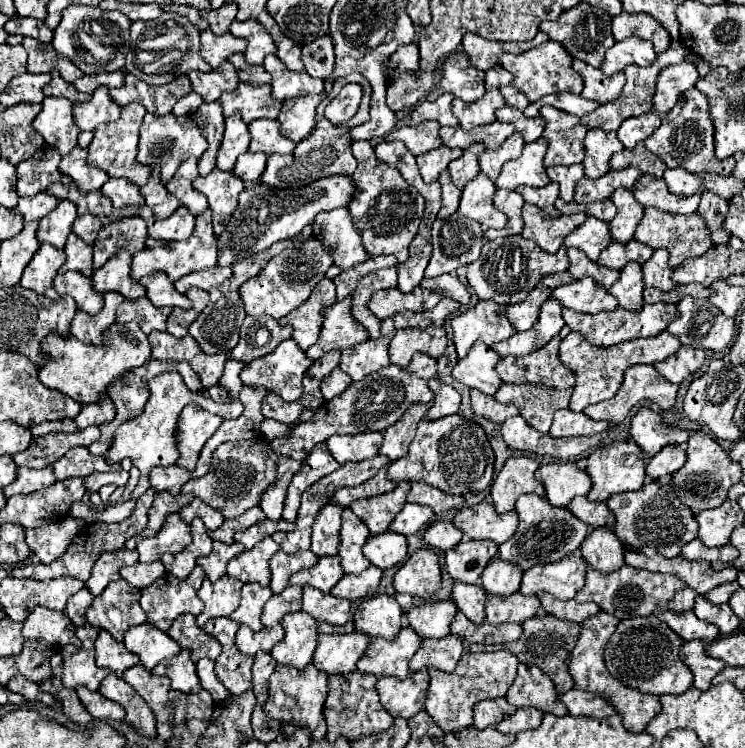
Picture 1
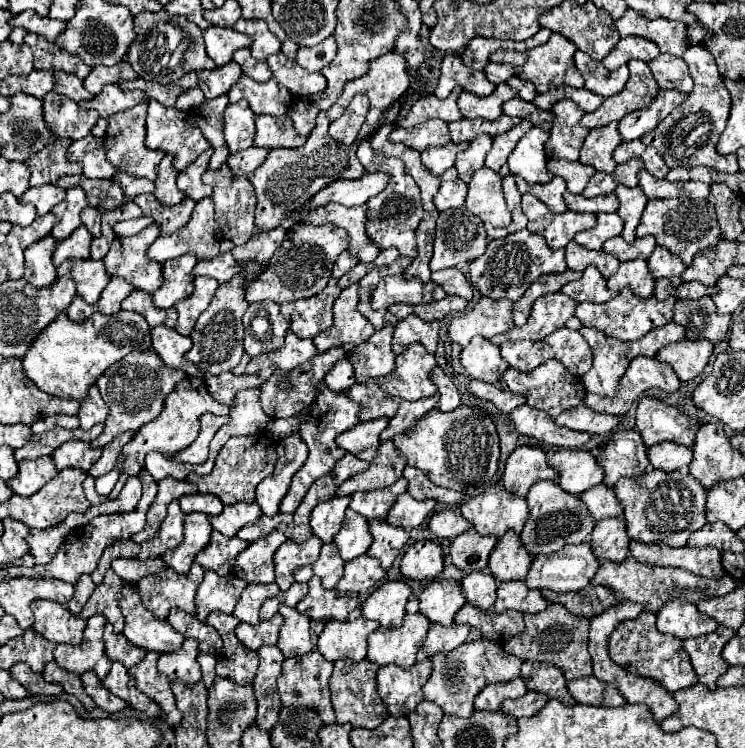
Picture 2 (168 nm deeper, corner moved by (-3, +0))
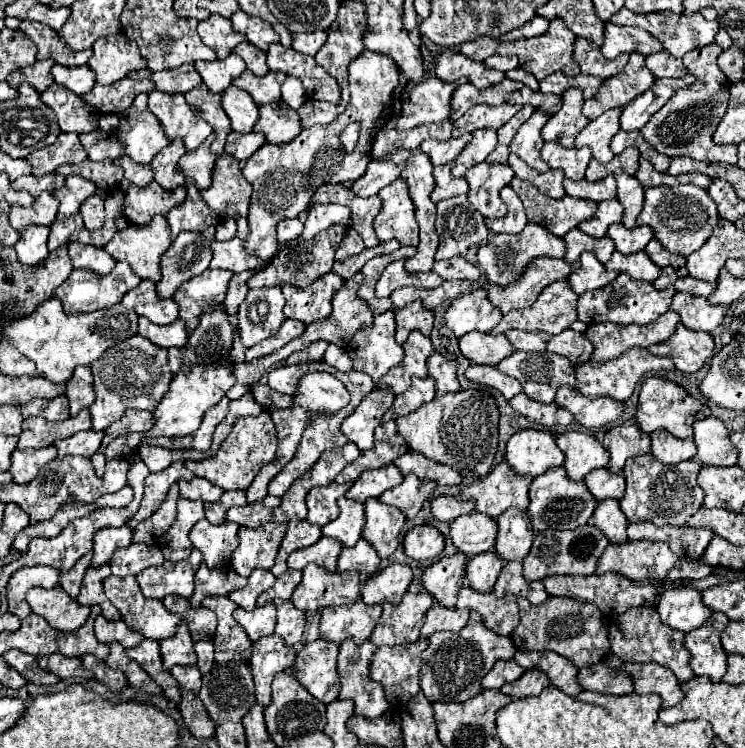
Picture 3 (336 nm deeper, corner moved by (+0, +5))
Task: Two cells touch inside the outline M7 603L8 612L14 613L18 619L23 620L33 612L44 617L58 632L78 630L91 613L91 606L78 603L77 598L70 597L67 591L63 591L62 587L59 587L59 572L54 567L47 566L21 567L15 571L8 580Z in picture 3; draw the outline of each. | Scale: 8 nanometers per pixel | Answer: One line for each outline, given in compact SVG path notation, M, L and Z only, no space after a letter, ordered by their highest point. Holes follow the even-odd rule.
M21 567L8 580L8 612L14 613L20 620L25 619L31 613L31 607L26 600L28 590L37 587L54 589L54 587L58 586L59 572L54 567Z
M62 587L32 588L26 594L31 612L41 615L58 632L78 630L91 613L91 606L78 603Z

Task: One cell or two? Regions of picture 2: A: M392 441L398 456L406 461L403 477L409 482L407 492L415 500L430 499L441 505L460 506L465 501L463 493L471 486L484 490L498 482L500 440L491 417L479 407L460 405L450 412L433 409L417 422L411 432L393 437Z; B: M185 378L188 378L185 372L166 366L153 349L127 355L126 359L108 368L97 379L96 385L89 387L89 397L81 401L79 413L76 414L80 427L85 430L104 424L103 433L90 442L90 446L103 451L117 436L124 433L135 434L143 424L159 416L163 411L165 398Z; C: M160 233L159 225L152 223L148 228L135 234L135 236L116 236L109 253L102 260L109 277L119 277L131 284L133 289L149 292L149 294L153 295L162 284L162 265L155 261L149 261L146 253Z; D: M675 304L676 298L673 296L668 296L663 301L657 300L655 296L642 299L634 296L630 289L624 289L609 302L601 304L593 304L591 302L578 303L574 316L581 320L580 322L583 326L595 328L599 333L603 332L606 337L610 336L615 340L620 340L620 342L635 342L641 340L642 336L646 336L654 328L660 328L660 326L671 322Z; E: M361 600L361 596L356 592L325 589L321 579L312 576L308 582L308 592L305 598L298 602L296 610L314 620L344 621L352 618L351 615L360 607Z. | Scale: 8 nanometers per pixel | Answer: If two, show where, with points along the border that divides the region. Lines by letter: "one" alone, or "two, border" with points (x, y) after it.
A: two, border (406, 465), (412, 465), (420, 469), (434, 483), (462, 494)
B: two, border (96, 384), (98, 392), (109, 409), (104, 423)
C: one
D: one
E: one

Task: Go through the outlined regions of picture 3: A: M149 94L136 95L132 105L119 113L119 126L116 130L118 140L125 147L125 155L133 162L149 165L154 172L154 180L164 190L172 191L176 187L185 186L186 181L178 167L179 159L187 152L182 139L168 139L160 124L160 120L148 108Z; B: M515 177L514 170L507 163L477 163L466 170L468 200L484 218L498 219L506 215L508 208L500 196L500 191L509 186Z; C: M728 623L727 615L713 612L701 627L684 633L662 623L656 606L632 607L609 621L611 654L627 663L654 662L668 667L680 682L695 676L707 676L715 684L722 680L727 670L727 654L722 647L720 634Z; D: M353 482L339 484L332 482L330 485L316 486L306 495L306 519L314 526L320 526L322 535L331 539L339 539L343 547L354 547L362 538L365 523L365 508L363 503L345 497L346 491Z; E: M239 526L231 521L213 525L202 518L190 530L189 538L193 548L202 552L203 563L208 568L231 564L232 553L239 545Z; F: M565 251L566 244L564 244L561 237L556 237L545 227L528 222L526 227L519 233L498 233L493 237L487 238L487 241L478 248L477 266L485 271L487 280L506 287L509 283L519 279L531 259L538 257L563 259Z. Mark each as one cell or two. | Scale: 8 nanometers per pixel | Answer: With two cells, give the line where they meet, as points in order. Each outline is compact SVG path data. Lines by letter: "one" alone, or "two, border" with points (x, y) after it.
A: two, border (170, 139), (169, 143), (150, 163)
B: one
C: two, border (685, 633), (683, 644), (689, 652), (689, 666), (695, 675)
D: two, border (344, 496), (341, 496), (336, 502), (338, 514), (321, 528)
E: one
F: one

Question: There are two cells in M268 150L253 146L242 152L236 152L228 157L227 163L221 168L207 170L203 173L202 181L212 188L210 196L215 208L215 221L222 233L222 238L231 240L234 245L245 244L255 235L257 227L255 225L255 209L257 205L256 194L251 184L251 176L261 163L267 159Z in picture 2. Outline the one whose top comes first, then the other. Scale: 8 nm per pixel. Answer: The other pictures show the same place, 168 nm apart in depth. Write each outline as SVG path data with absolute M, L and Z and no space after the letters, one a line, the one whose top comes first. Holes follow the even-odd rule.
M253 146L242 152L236 152L228 157L227 164L231 168L233 176L246 176L251 179L261 163L267 159L268 150Z
M223 164L221 168L207 170L203 173L202 181L212 188L210 196L215 208L215 221L222 233L222 238L231 240L234 245L245 244L255 235L257 227L255 225L255 209L257 205L256 194L249 177L233 176L228 164Z

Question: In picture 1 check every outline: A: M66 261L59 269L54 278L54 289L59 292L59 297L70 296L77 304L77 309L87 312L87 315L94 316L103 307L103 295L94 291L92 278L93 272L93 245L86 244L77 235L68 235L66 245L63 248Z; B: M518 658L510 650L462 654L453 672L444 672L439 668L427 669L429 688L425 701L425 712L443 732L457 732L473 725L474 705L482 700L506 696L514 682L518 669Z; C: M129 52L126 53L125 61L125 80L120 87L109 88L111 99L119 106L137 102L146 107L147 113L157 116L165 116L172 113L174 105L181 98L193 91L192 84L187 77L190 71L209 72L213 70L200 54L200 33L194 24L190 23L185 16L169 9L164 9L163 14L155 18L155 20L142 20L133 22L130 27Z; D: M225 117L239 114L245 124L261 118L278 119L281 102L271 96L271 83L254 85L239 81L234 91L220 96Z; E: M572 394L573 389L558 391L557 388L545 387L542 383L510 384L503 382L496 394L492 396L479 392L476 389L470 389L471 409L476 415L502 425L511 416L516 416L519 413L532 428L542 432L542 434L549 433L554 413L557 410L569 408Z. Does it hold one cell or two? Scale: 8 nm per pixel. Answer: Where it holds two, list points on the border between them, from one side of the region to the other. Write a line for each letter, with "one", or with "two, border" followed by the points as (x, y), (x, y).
A: two, border (59, 273), (75, 270), (90, 277)
B: one
C: two, border (125, 73), (132, 73), (147, 83), (158, 85), (168, 83), (178, 75), (186, 75)
D: one
E: two, border (493, 397), (496, 397), (503, 403), (512, 403), (519, 412)

